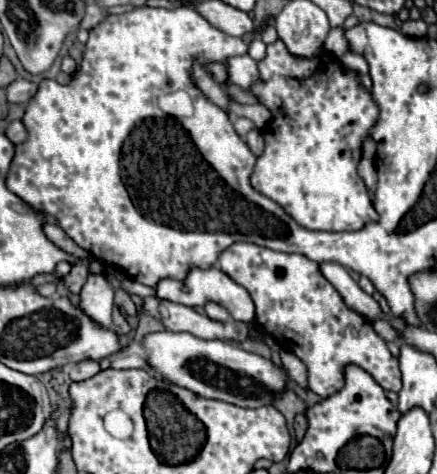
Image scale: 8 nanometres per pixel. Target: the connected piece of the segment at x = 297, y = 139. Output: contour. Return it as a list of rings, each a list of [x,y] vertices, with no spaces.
[[[276,41],[272,45],[268,45],[268,51],[266,51],[266,57],[258,63],[258,69],[260,69],[260,81],[252,87],[252,93],[272,111],[272,121],[262,129],[262,137],[266,141],[266,149],[264,153],[258,157],[256,161],[256,167],[254,167],[254,173],[250,177],[252,181],[252,187],[256,191],[260,191],[262,195],[270,197],[272,201],[276,201],[296,223],[300,223],[302,227],[306,229],[314,229],[314,231],[358,231],[362,229],[368,221],[372,221],[376,217],[374,213],[374,207],[372,207],[372,201],[370,201],[370,195],[368,195],[368,189],[364,185],[364,181],[358,177],[356,173],[356,165],[360,161],[360,147],[362,147],[362,139],[366,139],[370,127],[376,123],[376,117],[378,117],[378,107],[376,103],[372,101],[372,95],[360,87],[360,81],[356,75],[352,73],[346,73],[342,69],[342,65],[336,61],[336,57],[332,55],[326,55],[326,53],[320,53],[312,59],[298,59],[298,57],[292,57],[284,43],[282,41]]]

